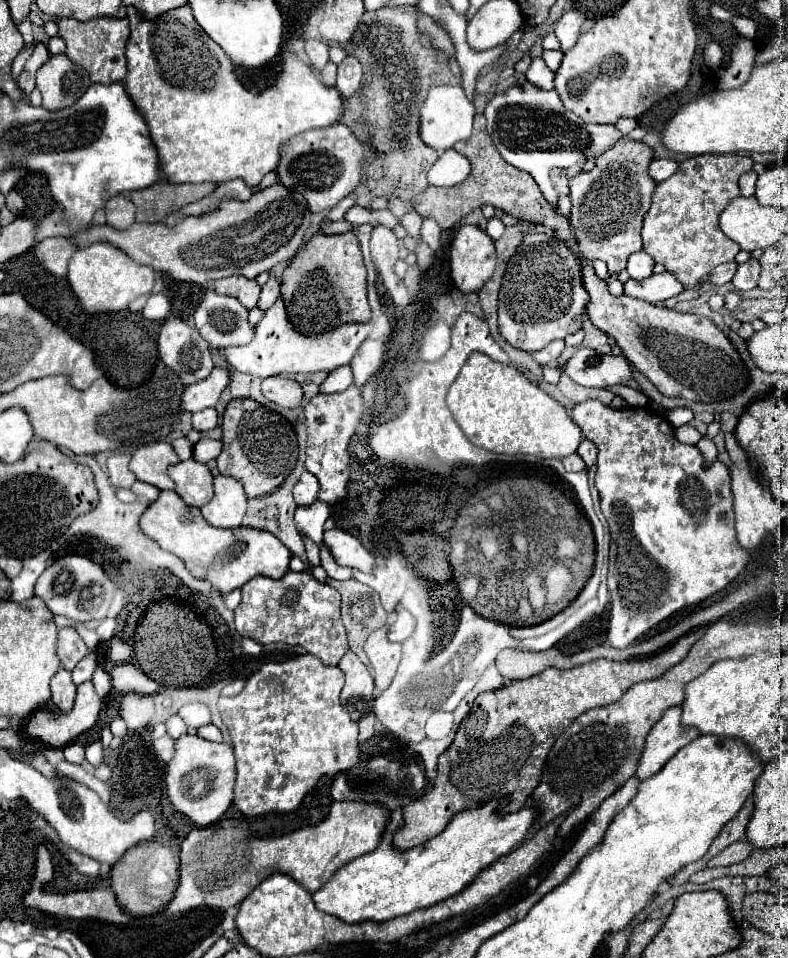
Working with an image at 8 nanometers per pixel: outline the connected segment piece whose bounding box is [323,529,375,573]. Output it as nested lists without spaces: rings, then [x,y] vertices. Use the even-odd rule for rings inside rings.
[[[331,529],[325,531],[323,535],[323,545],[329,547],[331,555],[339,565],[359,569],[363,573],[371,573],[375,567],[373,555],[361,545],[361,541],[341,529]]]

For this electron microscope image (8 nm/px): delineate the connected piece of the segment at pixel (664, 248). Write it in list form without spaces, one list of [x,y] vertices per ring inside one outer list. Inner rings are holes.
[[[701,155],[681,161],[679,169],[657,185],[641,229],[643,249],[683,285],[699,285],[713,267],[733,261],[739,253],[739,245],[719,229],[719,215],[739,195],[737,181],[751,167],[749,155]]]

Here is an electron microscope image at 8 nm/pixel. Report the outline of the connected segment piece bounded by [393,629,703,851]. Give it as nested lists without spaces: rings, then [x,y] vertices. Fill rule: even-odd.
[[[697,629],[689,635],[683,635],[679,641],[675,641],[671,647],[663,649],[661,653],[645,657],[645,659],[631,659],[631,661],[621,661],[621,663],[599,659],[599,661],[579,665],[575,669],[549,667],[547,671],[543,671],[535,677],[529,677],[523,681],[511,681],[503,689],[479,695],[473,709],[463,719],[463,723],[455,735],[455,741],[449,745],[449,749],[439,759],[433,789],[427,795],[423,795],[421,799],[403,807],[403,827],[393,835],[393,847],[399,851],[413,849],[415,845],[421,845],[427,839],[439,835],[443,831],[443,827],[447,827],[447,823],[459,811],[481,807],[491,799],[497,799],[497,801],[501,801],[505,797],[511,799],[507,805],[503,805],[503,809],[501,809],[503,813],[519,811],[521,807],[525,807],[527,795],[531,795],[531,791],[535,789],[535,783],[539,783],[539,771],[543,769],[543,763],[547,759],[547,751],[551,749],[555,739],[563,733],[563,729],[575,717],[579,717],[581,713],[585,713],[593,707],[605,707],[605,705],[615,703],[617,699],[621,699],[621,695],[631,685],[635,685],[639,681],[649,681],[649,679],[661,677],[667,669],[671,669],[673,665],[677,665],[679,661],[685,659],[687,651],[701,635],[703,635],[703,629]]]

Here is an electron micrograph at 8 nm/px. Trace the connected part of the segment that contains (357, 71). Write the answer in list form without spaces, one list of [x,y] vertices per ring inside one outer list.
[[[345,57],[345,61],[339,65],[339,71],[337,71],[337,89],[339,93],[349,99],[353,95],[359,93],[361,89],[361,63],[357,61],[357,57]]]

